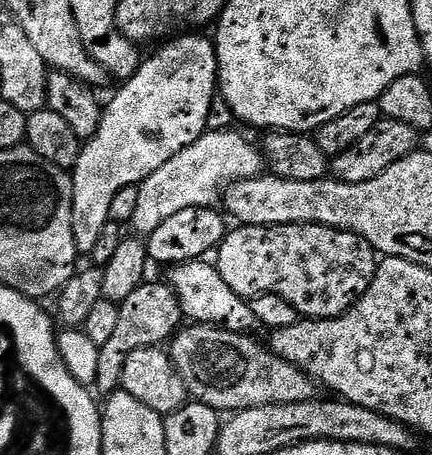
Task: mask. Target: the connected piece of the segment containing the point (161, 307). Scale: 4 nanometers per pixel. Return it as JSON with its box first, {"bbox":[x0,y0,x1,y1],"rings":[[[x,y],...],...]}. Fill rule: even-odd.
{"bbox":[95,282,183,393],"rings":[[[143,282],[126,300],[121,301],[116,309],[117,320],[113,323],[113,329],[105,343],[103,339],[99,346],[99,373],[95,387],[96,390],[105,391],[104,393],[112,393],[120,388],[123,365],[127,365],[127,357],[131,357],[135,349],[168,344],[183,323],[181,301],[168,282]]]}

